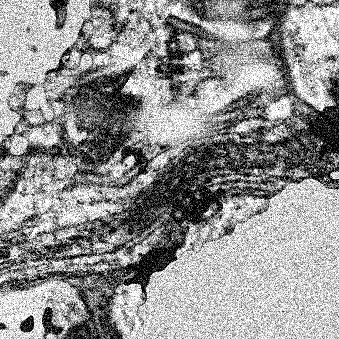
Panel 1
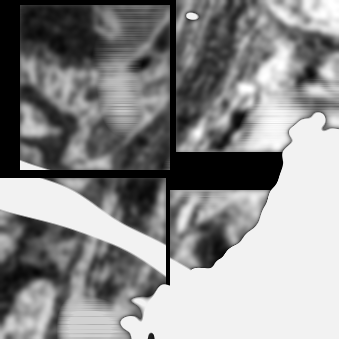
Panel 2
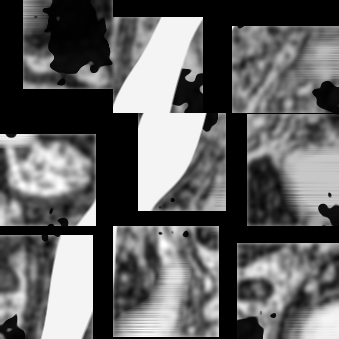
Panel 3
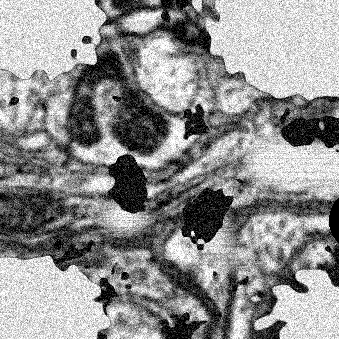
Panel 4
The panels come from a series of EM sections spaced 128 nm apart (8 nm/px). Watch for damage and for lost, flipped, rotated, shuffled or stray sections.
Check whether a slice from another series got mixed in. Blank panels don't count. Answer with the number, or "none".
none

